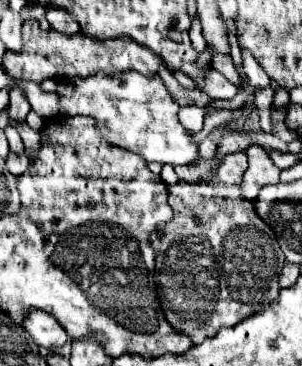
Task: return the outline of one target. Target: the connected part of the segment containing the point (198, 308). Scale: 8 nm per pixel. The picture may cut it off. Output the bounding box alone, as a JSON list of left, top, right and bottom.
[151,151,285,345]

